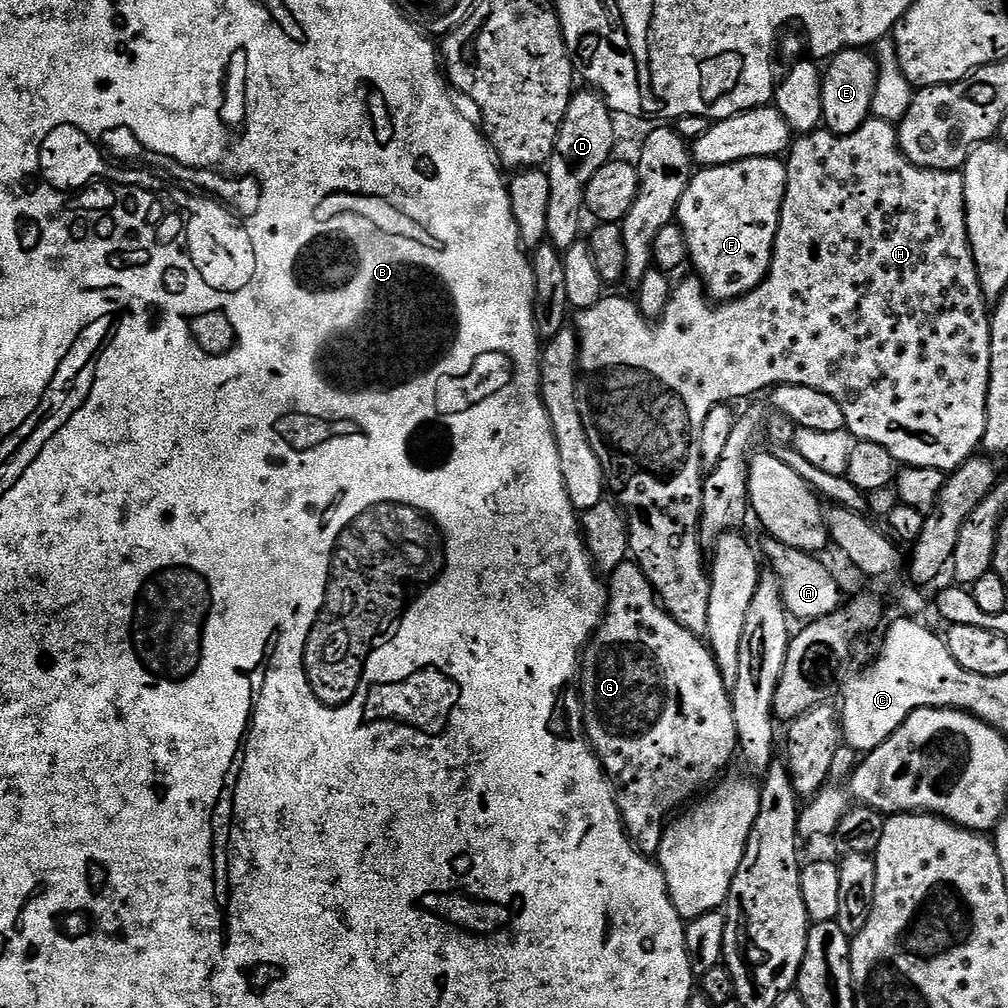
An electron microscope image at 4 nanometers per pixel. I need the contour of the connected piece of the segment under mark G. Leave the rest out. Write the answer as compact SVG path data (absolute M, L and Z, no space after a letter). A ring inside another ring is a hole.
M625 562L619 564L610 573L609 580L612 581L607 581L606 584L608 611L604 613L604 619L600 621L600 625L592 633L592 639L588 641L582 653L582 663L578 673L578 695L584 713L584 734L592 746L592 751L596 753L596 757L603 764L604 773L611 780L613 788L616 789L616 805L624 823L624 831L628 833L630 842L639 852L643 852L645 856L652 858L659 853L660 843L664 837L664 829L669 823L670 817L677 811L675 808L679 804L685 803L684 805L687 805L693 797L703 793L721 775L719 772L731 762L732 756L734 760L737 755L738 745L736 742L736 727L734 726L734 710L732 709L730 690L724 684L722 674L716 665L716 659L712 657L712 651L708 649L707 643L690 630L686 630L686 626L679 624L664 609L659 596L654 590L654 586L646 578L644 571L634 562Z

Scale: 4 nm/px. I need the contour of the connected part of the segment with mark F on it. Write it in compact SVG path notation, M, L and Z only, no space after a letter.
M774 156L746 158L726 166L701 167L686 186L676 210L675 223L684 232L688 247L688 260L693 264L695 275L704 284L704 291L713 301L727 302L753 292L772 265L772 251L776 231L780 228L780 207L784 201L788 169L783 159Z

